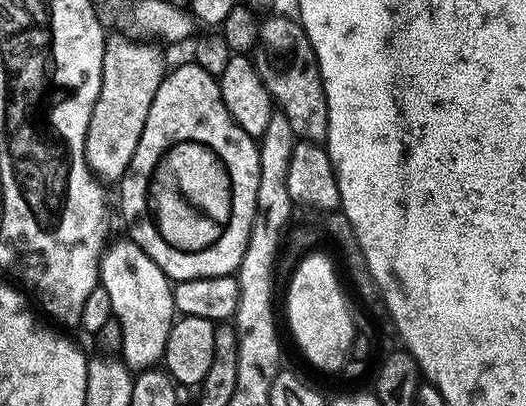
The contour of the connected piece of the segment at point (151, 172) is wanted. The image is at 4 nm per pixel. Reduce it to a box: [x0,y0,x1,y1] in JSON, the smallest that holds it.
[119,64,259,282]

